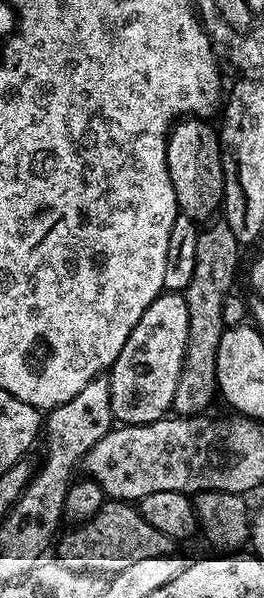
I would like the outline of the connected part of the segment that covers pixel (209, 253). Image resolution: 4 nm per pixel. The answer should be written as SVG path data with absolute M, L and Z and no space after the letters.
M226 220L204 228L197 239L197 267L193 267L193 279L185 290L189 307L189 343L183 356L181 379L177 379L177 395L174 412L179 415L199 415L217 397L217 347L225 326L222 323L222 303L232 292L235 268L239 265L239 242Z

